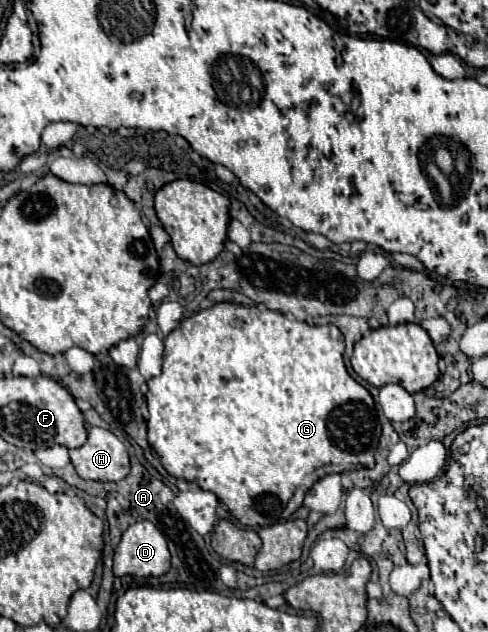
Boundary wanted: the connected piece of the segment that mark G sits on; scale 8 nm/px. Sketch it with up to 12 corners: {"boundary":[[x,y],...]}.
{"boundary":[[215,303],[165,339],[147,439],[247,527],[381,425],[337,327]]}

